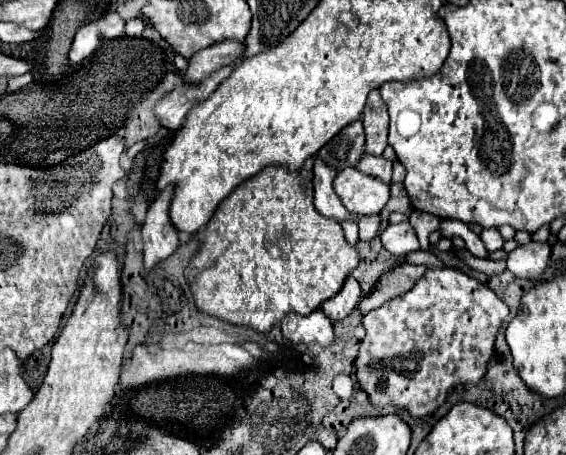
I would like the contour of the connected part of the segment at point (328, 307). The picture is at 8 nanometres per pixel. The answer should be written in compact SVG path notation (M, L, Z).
M348 276L346 282L344 282L344 286L342 286L342 290L340 290L334 298L326 300L326 302L320 306L320 310L322 310L332 322L344 320L344 318L354 310L356 302L360 300L360 294L362 294L360 284L356 282L356 278Z

